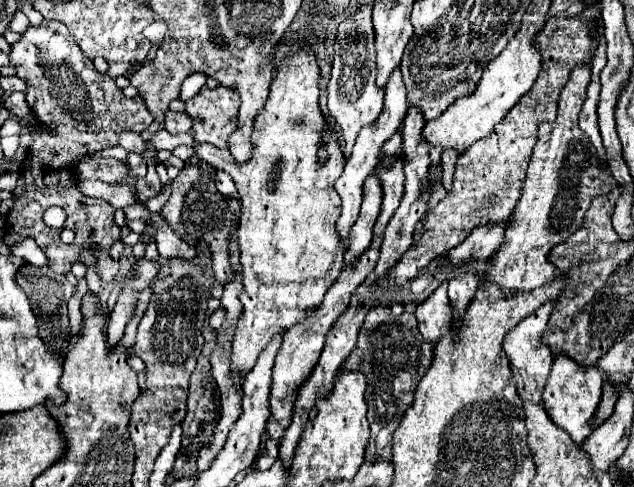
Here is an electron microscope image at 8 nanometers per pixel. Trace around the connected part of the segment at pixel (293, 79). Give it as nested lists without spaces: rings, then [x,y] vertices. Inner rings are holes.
[[[308,50],[288,52],[278,62],[278,74],[270,86],[268,102],[256,116],[252,158],[242,166],[234,162],[226,148],[196,144],[188,132],[170,134],[162,128],[148,138],[156,150],[174,150],[180,144],[192,146],[202,162],[224,168],[236,184],[242,202],[238,244],[246,292],[240,294],[244,314],[232,340],[230,370],[240,382],[254,368],[258,354],[274,336],[300,324],[300,320],[320,304],[324,292],[334,284],[344,266],[344,238],[340,238],[336,228],[342,200],[334,188],[344,168],[344,156],[336,134],[324,132],[326,122],[318,108],[318,92],[320,68],[314,54]],[[320,142],[326,142],[328,150],[328,162],[324,166],[318,164]],[[274,164],[280,164],[280,178],[276,190],[268,192],[266,182]]]

